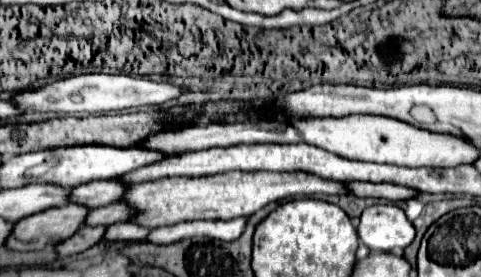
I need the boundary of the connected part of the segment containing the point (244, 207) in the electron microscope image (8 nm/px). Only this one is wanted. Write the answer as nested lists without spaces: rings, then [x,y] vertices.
[[[233,170],[227,174],[213,174],[201,178],[161,178],[153,182],[131,184],[123,200],[139,210],[137,224],[147,228],[157,228],[165,224],[177,224],[185,220],[231,220],[239,216],[251,216],[271,202],[279,202],[291,196],[313,196],[313,194],[333,194],[349,196],[347,184],[335,180],[323,180],[307,172],[241,172]]]

